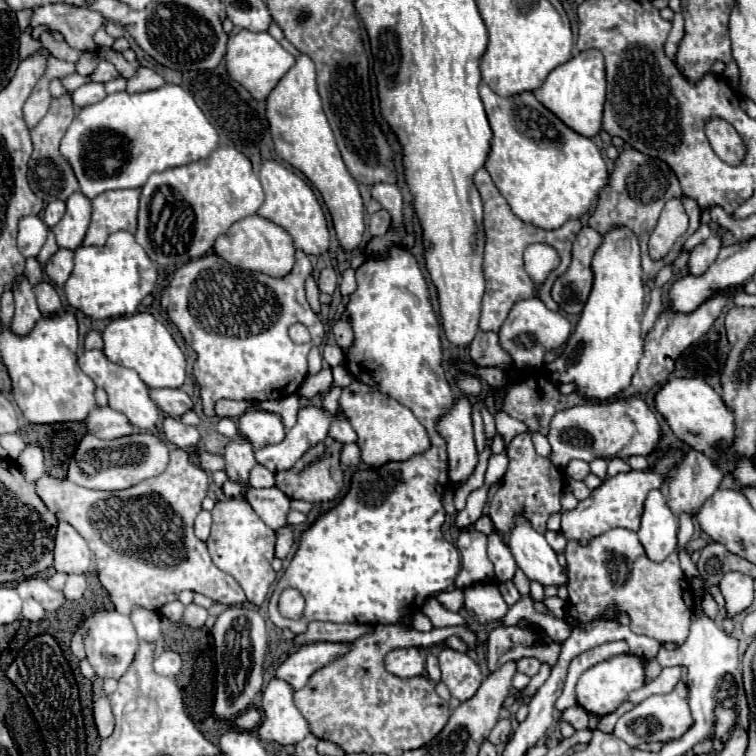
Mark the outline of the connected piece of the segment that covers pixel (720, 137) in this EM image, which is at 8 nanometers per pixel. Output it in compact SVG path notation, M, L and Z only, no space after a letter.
M711 119L705 125L705 133L713 151L729 165L739 165L745 157L745 145L739 133L723 119Z

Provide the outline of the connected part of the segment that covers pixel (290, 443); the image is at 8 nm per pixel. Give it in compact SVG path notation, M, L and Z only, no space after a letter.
M303 407L299 411L299 419L295 427L287 431L281 443L267 445L255 451L257 463L263 463L273 473L291 469L309 447L313 447L315 443L327 437L331 419L333 417L325 413L321 407Z

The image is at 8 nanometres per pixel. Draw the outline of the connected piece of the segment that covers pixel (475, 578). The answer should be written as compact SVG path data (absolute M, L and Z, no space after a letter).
M461 533L457 549L461 553L461 571L455 579L457 589L465 589L475 583L495 583L493 563L487 557L487 535Z

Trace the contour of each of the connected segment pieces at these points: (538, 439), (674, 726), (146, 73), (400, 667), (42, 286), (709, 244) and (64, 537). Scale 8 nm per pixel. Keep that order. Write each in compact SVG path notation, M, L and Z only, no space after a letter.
M534 432L532 434L532 440L536 452L541 456L549 457L551 454L551 446L549 445L547 437L539 432Z
M683 681L675 685L671 693L665 695L651 695L645 701L641 701L633 711L621 715L621 719L615 725L615 735L623 739L629 745L641 745L641 743L669 743L679 739L689 727L691 727L691 711L689 711L689 697L687 697L687 687Z
M139 67L131 79L127 79L127 93L143 93L161 87L165 81L153 69Z
M417 647L407 649L393 649L385 657L385 667L389 673L397 677L415 677L421 675L425 669L425 656L421 655Z
M49 281L37 283L33 289L35 289L35 297L37 297L37 303L39 303L39 309L41 309L41 313L45 317L61 311L61 299L59 299L55 287Z
M711 235L707 241L697 245L691 251L691 257L689 257L689 263L687 263L689 273L691 275L703 275L707 271L707 267L715 261L715 257L719 253L719 247L721 247L721 237L719 235Z
M61 521L55 537L55 561L53 561L55 571L81 575L89 571L89 565L91 565L91 551L85 539L69 523Z

